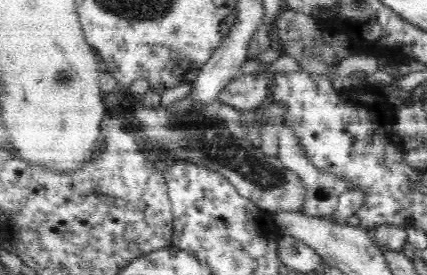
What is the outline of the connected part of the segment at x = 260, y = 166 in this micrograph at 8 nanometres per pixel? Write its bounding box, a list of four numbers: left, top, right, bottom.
[134,98,307,214]

